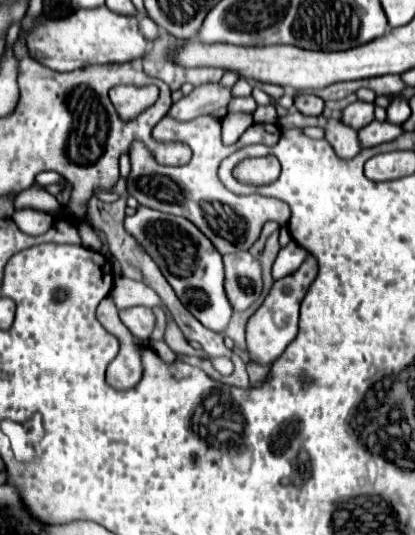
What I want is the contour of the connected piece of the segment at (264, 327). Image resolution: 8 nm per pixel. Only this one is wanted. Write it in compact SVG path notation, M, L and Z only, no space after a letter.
M308 257L298 267L296 273L274 281L274 285L272 285L270 293L266 295L264 303L256 309L256 313L248 319L248 325L246 325L246 351L248 351L252 363L270 365L292 343L292 339L298 333L298 309L300 309L300 303L302 303L308 287L312 285L312 281L316 279L316 273L318 273L318 261Z

